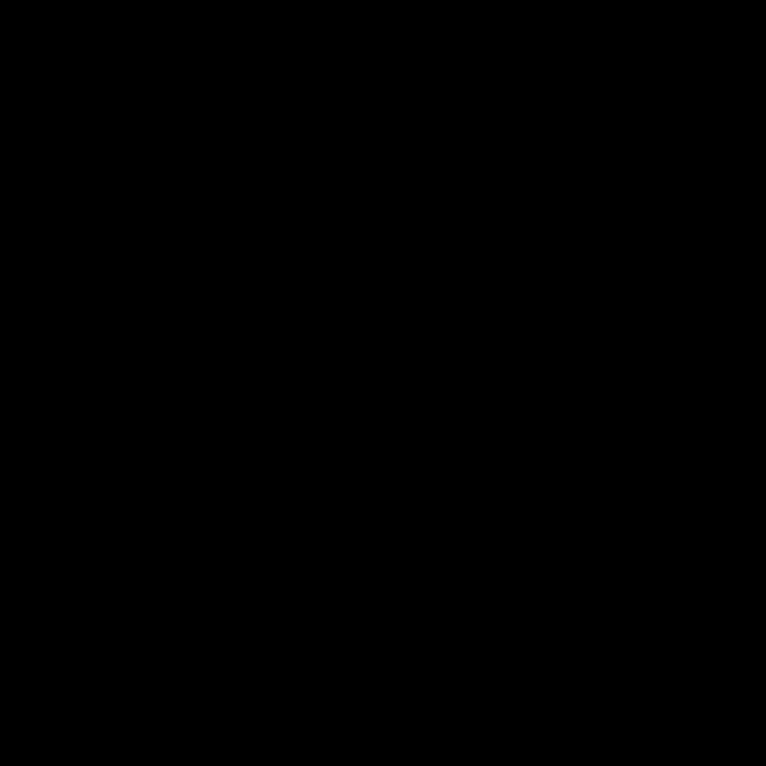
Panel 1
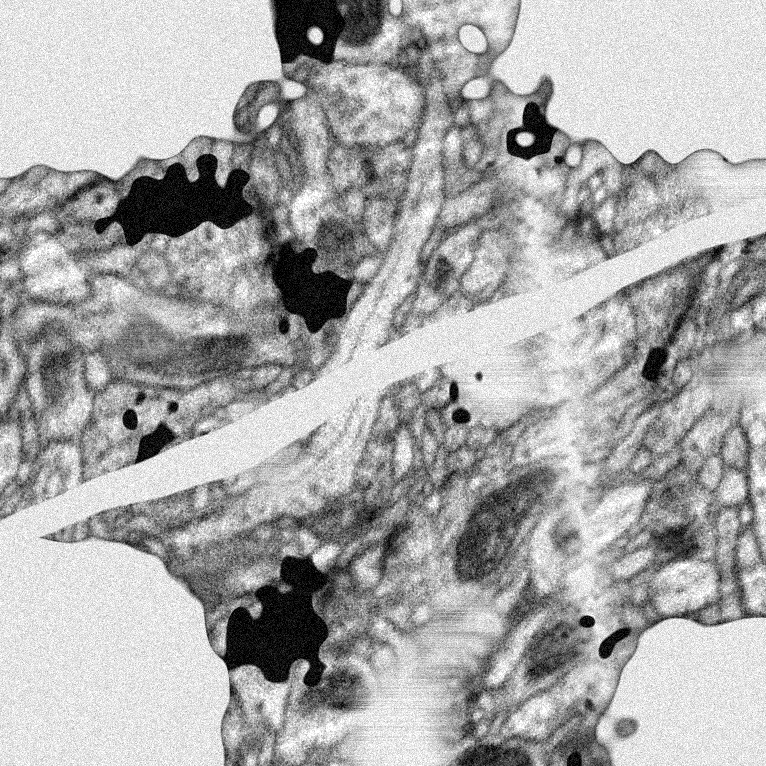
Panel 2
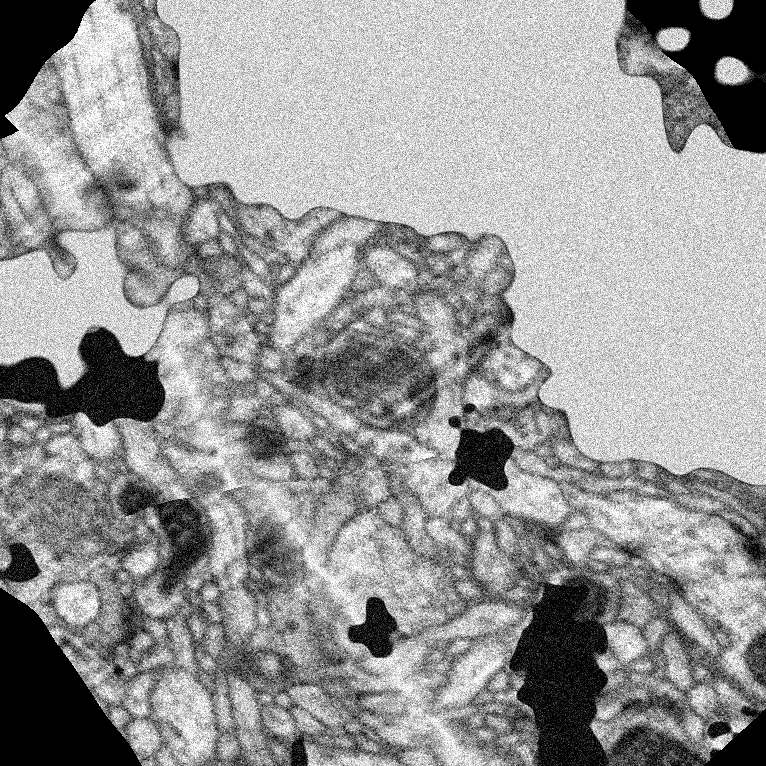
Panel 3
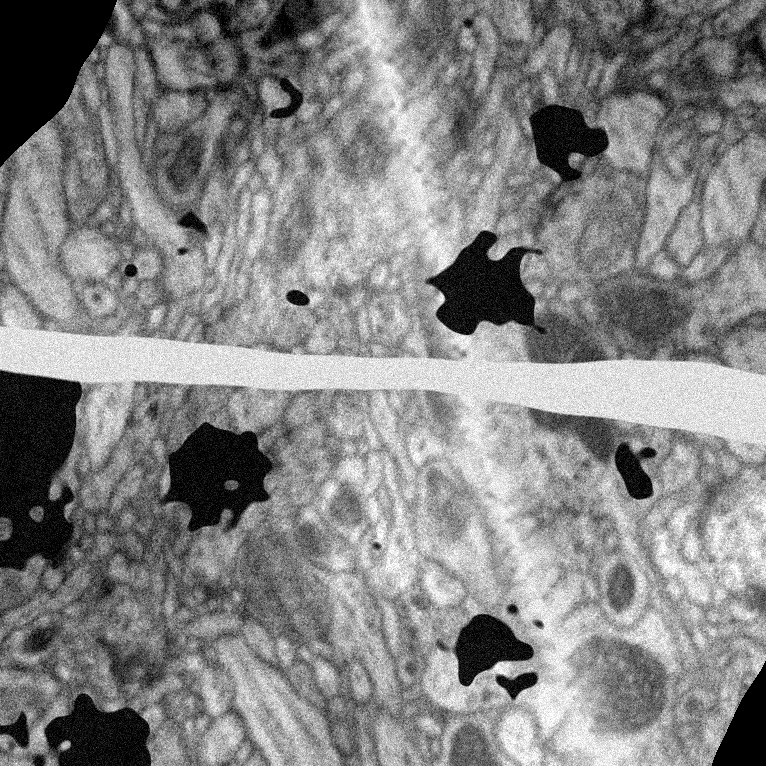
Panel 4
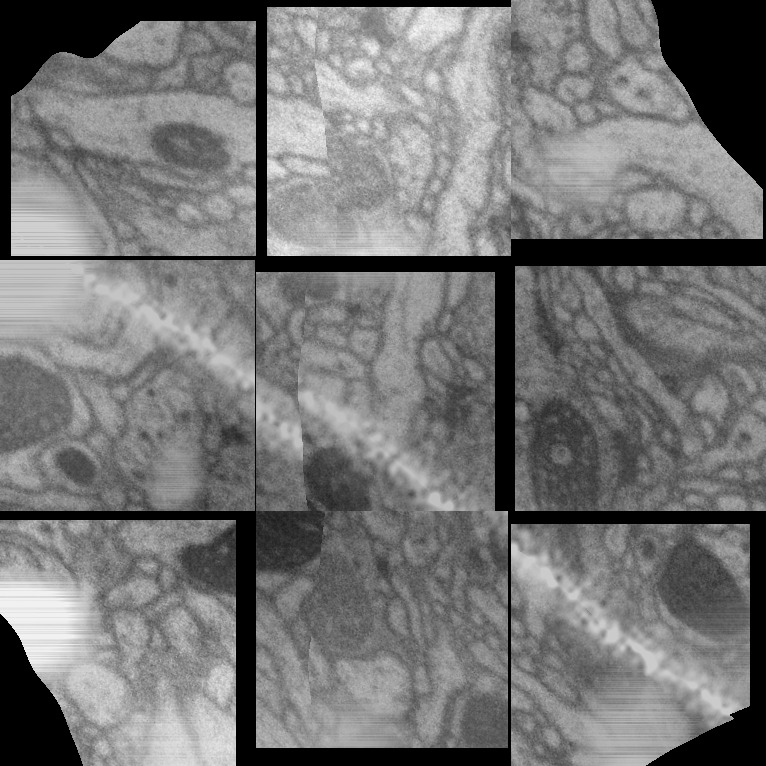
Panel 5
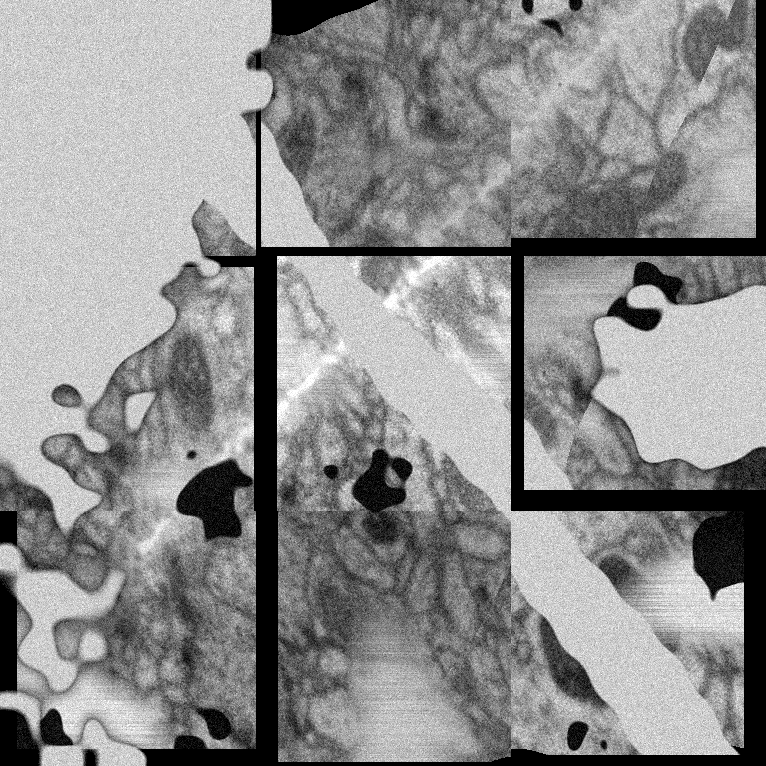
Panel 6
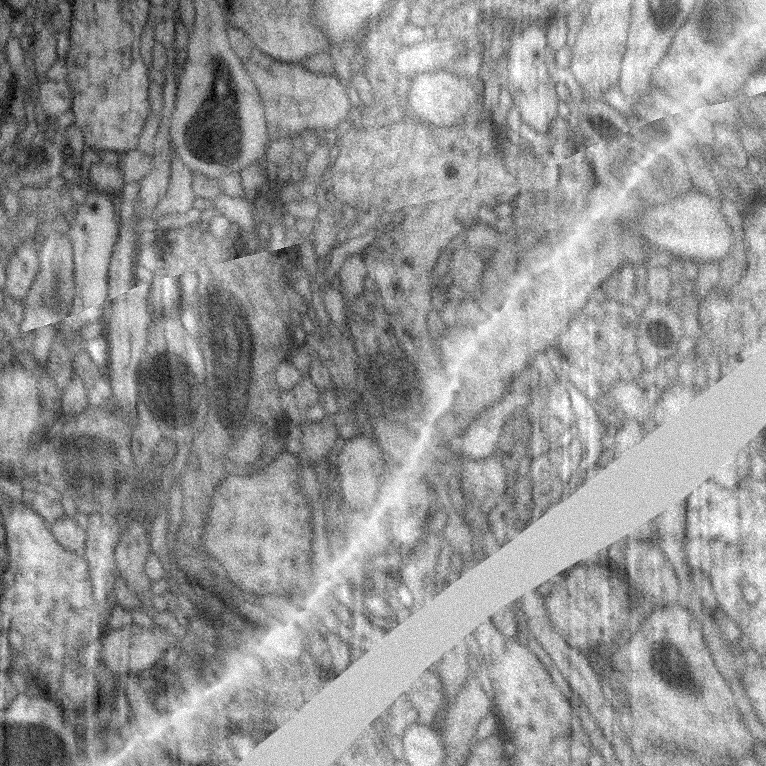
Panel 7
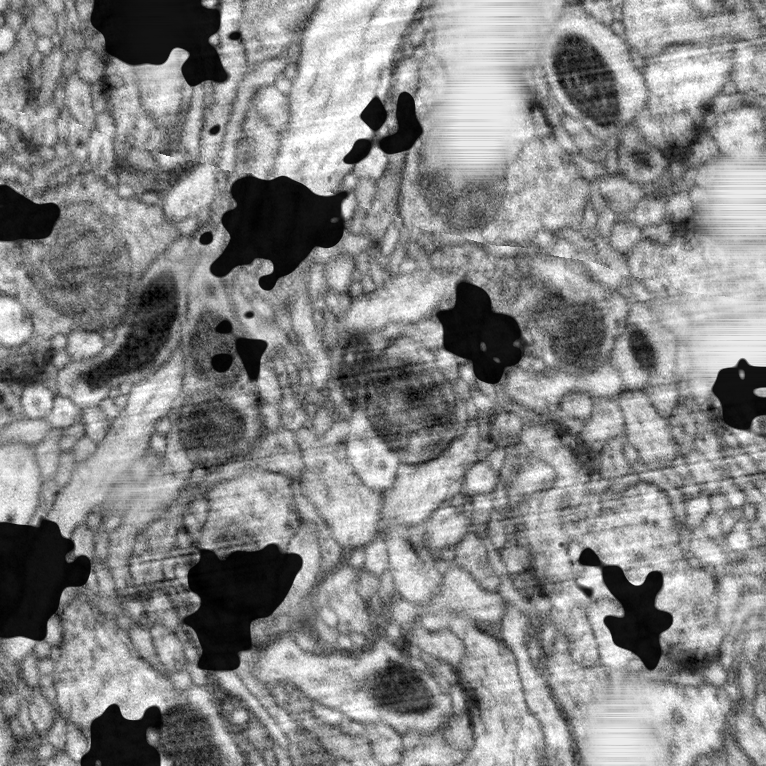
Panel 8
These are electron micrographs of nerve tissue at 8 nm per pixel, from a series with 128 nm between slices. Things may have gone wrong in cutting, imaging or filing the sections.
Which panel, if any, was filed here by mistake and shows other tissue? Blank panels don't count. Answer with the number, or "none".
none

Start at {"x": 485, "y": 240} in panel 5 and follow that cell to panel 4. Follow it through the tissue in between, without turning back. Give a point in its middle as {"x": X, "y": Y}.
{"x": 254, "y": 408}

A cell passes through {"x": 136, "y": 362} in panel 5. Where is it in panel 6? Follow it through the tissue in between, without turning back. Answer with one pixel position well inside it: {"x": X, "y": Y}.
{"x": 574, "y": 519}

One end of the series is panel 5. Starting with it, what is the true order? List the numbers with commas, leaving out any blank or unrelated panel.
5, 4, 6, 2, 7, 3, 8

